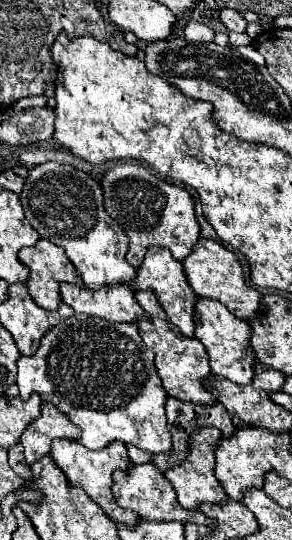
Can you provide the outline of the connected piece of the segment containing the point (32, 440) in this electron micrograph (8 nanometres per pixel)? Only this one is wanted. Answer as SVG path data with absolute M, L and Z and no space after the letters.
M43 402L43 414L27 426L27 430L21 436L21 444L25 448L25 460L27 464L33 464L35 460L41 460L43 456L51 454L51 442L55 438L61 440L77 440L79 428L63 416L53 404Z

